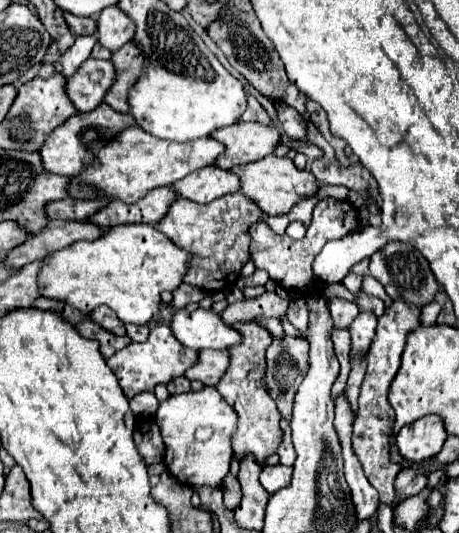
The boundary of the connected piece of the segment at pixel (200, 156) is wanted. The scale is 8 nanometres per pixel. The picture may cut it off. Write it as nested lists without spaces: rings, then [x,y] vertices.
[[[130,126],[120,130],[98,154],[98,164],[84,162],[84,170],[80,174],[70,176],[68,182],[68,196],[74,200],[96,200],[96,198],[110,198],[120,200],[124,204],[134,204],[150,190],[160,186],[172,186],[186,174],[204,168],[214,162],[218,154],[224,152],[220,142],[214,142],[210,136],[198,138],[194,142],[166,142],[162,138],[154,138],[138,130],[138,126]]]

